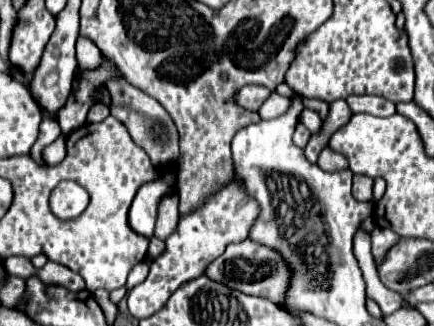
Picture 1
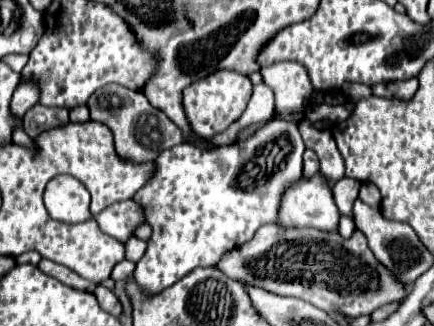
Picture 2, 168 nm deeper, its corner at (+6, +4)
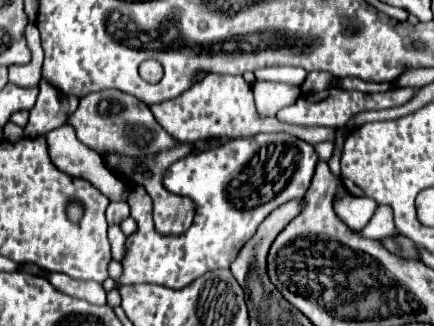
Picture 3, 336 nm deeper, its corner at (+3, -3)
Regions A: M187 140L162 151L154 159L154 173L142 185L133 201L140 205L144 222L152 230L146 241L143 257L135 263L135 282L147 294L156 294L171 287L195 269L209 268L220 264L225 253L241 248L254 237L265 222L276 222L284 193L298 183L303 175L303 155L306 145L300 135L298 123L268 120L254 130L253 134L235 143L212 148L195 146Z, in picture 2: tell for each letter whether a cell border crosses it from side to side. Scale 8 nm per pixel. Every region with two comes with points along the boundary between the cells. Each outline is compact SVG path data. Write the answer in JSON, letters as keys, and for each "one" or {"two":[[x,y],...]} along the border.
{"A":"one"}

